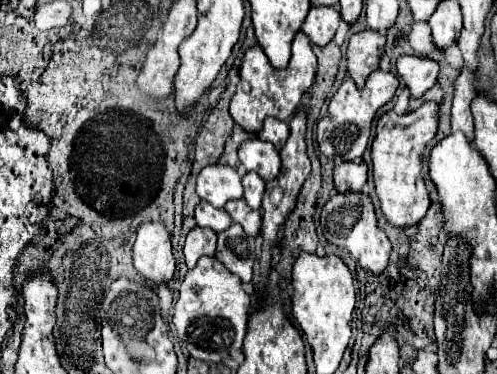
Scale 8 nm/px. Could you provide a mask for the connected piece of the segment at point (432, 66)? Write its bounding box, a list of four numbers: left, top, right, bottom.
[397,57,439,97]

